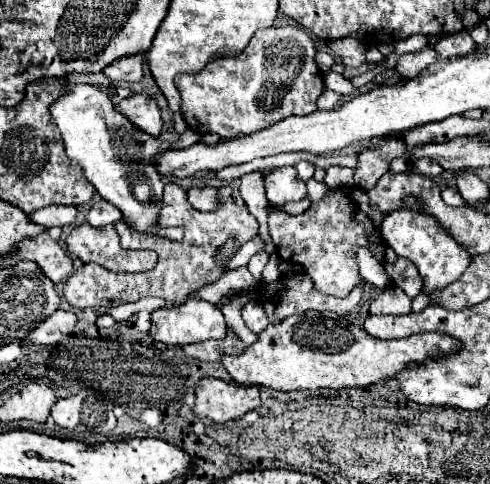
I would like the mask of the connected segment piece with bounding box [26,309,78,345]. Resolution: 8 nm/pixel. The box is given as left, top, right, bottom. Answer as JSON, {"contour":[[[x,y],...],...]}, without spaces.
{"contour":[[[56,311],[46,321],[42,321],[32,333],[26,335],[26,339],[34,339],[40,345],[54,345],[60,341],[60,335],[72,333],[74,325],[78,323],[76,313],[72,311]]]}

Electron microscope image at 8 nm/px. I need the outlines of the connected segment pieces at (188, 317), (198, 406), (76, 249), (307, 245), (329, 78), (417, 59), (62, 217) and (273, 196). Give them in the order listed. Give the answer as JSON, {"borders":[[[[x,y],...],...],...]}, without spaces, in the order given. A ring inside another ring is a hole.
{"borders":[[[[192,297],[184,305],[178,305],[178,307],[162,307],[162,309],[156,309],[152,313],[152,327],[147,326],[146,328],[144,326],[144,320],[142,321],[143,329],[148,330],[147,333],[148,335],[150,333],[152,339],[162,341],[162,343],[168,343],[168,345],[186,345],[186,343],[200,343],[200,341],[206,341],[206,339],[224,339],[226,337],[226,321],[224,321],[222,311],[216,305],[212,305],[212,303],[204,301],[204,299],[198,299],[198,297]]],[[[204,377],[196,385],[196,403],[192,411],[198,417],[226,423],[230,419],[242,417],[256,407],[260,407],[258,387],[244,387],[234,381]]],[[[84,223],[84,225],[76,227],[66,237],[66,245],[68,245],[70,253],[80,257],[84,263],[94,261],[94,263],[98,263],[98,265],[102,265],[114,273],[140,273],[140,271],[148,271],[156,265],[156,253],[154,251],[148,251],[148,249],[126,251],[126,249],[122,249],[120,237],[118,237],[114,227],[90,227],[88,223]]],[[[350,187],[332,191],[328,199],[296,217],[282,211],[274,211],[268,217],[268,227],[276,251],[278,255],[282,255],[284,261],[304,265],[306,273],[312,277],[314,287],[320,293],[332,297],[346,297],[352,291],[352,287],[360,283],[356,249],[367,247],[368,242],[378,245],[384,243],[380,235],[382,217],[384,213],[376,211],[370,205],[364,189]]],[[[326,71],[324,73],[324,81],[326,81],[326,89],[330,91],[336,91],[340,95],[346,95],[346,93],[352,93],[352,85],[346,77],[334,73],[334,71]]],[[[426,47],[424,51],[420,53],[404,53],[400,55],[398,63],[396,63],[396,71],[402,75],[402,77],[408,77],[408,79],[414,79],[424,67],[428,67],[430,63],[436,61],[436,53],[432,47]]],[[[50,205],[44,209],[38,209],[34,213],[30,213],[28,217],[34,223],[40,223],[44,227],[64,227],[64,225],[72,225],[76,221],[78,215],[78,207],[64,207],[64,205]]],[[[280,167],[266,175],[266,197],[274,205],[300,201],[306,197],[306,185],[296,177],[294,167]]]]}

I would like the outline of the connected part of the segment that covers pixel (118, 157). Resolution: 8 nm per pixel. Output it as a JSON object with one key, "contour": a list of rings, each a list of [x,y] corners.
{"contour":[[[66,81],[64,87],[68,91],[50,105],[50,113],[62,133],[66,155],[80,163],[86,179],[94,185],[102,199],[116,205],[136,231],[158,233],[180,241],[184,235],[180,227],[156,227],[164,181],[162,175],[156,175],[156,167],[152,167],[152,155],[156,155],[156,151],[168,151],[170,143],[132,127],[132,123],[128,123],[128,119],[116,111],[116,95],[112,95],[110,87],[70,81]]]}

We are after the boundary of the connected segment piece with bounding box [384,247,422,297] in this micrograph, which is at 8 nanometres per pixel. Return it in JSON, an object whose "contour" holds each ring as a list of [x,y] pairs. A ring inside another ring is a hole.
{"contour":[[[387,247],[384,268],[393,284],[400,287],[408,297],[416,297],[422,291],[422,279],[416,265],[410,259],[396,255],[392,247]]]}

